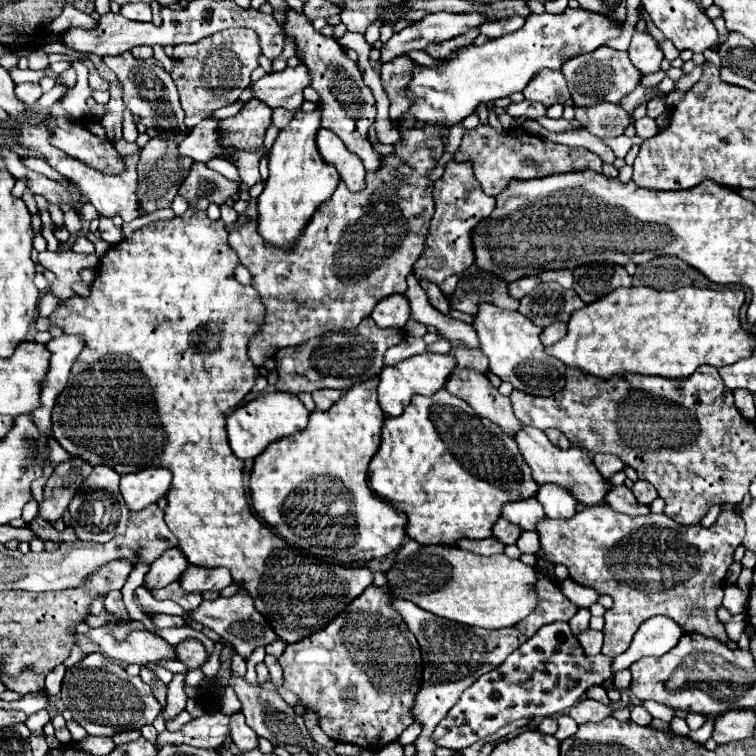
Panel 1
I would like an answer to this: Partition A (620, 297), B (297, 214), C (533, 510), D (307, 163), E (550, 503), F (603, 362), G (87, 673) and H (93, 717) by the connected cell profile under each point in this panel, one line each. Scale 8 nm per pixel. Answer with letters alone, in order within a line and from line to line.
A F
B D
C
E
G H

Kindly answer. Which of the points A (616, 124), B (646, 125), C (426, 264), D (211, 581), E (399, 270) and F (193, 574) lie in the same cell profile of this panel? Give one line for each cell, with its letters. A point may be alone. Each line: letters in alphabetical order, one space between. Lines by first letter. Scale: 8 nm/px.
A
B
C
D F
E

